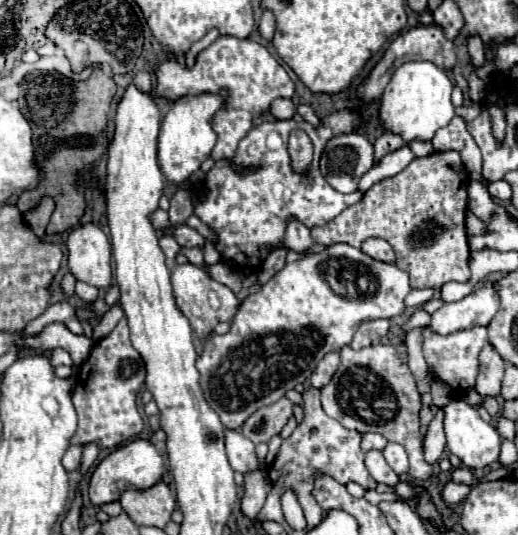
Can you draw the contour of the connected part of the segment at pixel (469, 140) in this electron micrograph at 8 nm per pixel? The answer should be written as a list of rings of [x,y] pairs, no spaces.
[[[455,116],[445,128],[435,132],[433,136],[435,150],[457,150],[461,154],[461,160],[471,176],[471,180],[483,180],[481,176],[481,152],[473,140],[473,136],[467,130],[467,122],[461,116]]]

